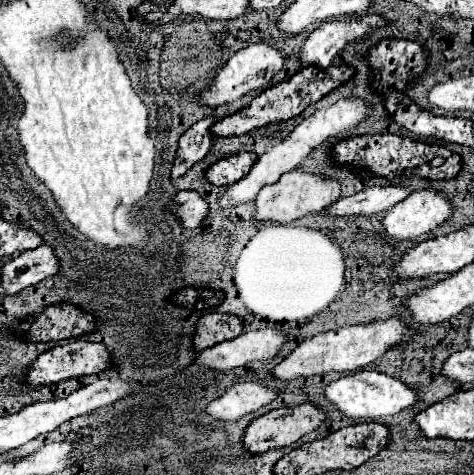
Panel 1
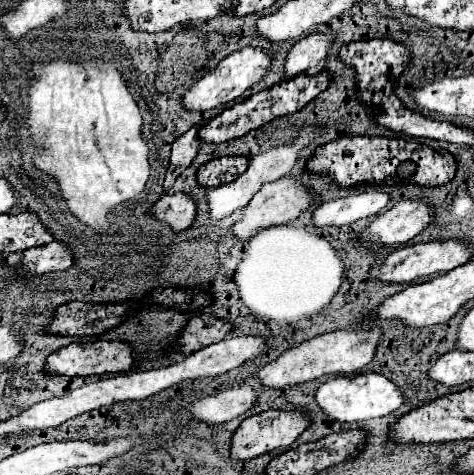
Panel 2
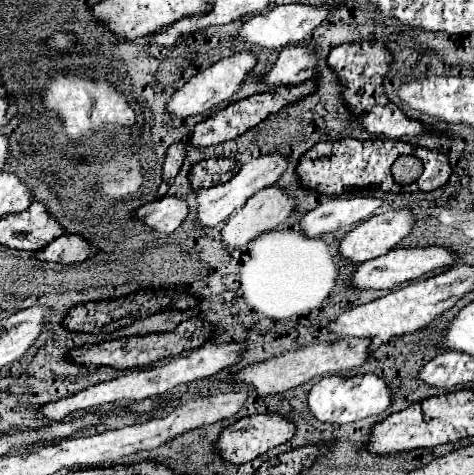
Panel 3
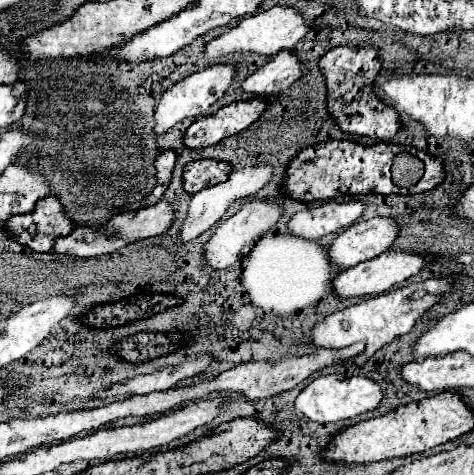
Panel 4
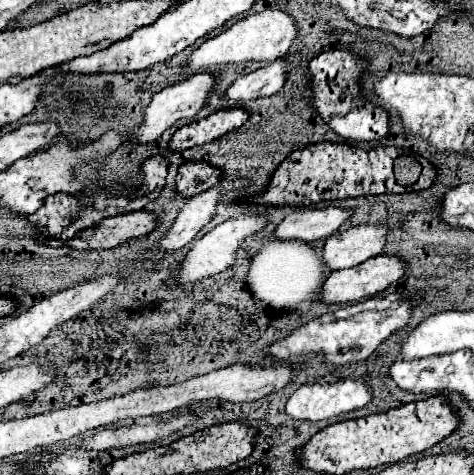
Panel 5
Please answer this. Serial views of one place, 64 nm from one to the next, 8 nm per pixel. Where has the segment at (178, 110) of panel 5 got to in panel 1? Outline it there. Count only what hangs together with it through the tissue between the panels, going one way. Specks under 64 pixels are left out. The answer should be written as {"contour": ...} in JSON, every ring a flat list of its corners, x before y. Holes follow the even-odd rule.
{"contour":[[266,42,250,44,248,48,236,52,236,54,226,62,226,66,218,72,214,84,208,86,204,92,200,92,198,100,204,102,204,104,208,104,208,106,218,106,218,104,234,102,234,100,242,98,244,94,248,94,248,92,252,92,252,90,258,90,258,88,268,86,268,82,272,80,272,76,274,76,276,72,280,72,284,64,286,64,286,54,280,52,278,48,274,48,272,44,266,44]]}

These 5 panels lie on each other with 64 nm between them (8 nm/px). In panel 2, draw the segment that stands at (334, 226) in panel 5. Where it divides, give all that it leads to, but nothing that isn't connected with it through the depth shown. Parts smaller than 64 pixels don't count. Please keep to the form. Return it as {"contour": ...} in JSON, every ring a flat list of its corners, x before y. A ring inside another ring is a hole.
{"contour":[[366,190,356,196,332,200,320,204,314,212,314,224,316,226,344,226,352,224,360,218,376,216,388,208,390,194,388,192,378,192,378,190]]}

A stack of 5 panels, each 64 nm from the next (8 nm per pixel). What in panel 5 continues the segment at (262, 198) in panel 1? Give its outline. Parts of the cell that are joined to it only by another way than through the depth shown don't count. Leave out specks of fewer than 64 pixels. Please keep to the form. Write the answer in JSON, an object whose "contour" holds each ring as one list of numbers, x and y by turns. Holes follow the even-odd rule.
{"contour":[[240,214,236,218,226,220,224,224,216,226,206,236,196,240,194,248,188,252,188,256,186,256,186,260,184,260,182,268,180,268,178,282,198,282,202,278,208,278,212,274,218,274,218,272,230,268,232,260,236,260,236,248,240,248,240,244,248,236,260,232,264,226,266,226,266,218,262,214]]}

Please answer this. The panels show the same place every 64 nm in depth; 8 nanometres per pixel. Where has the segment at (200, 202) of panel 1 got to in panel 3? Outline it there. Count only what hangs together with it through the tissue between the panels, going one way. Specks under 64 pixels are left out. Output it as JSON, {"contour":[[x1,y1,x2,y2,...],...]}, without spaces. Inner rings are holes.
{"contour":[[162,196,152,204,142,206,136,212,136,218,140,218,146,226,168,234,176,230,186,220,186,216,188,216,188,204,186,200,176,196]]}

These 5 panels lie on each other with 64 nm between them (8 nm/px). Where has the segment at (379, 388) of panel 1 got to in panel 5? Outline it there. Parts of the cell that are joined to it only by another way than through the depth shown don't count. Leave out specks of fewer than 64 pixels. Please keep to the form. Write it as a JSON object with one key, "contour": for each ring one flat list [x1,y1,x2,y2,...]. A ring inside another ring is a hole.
{"contour":[[338,380,338,382,332,382,332,384,320,384,320,382,308,382,304,386,300,386,292,398,288,400,286,404,286,412,292,416,292,418,298,418,298,420,328,420,328,418,334,418,334,416,340,416,340,414,348,414,352,410,358,410,358,408,364,408,370,400,372,400,372,390,366,382,362,380]]}

